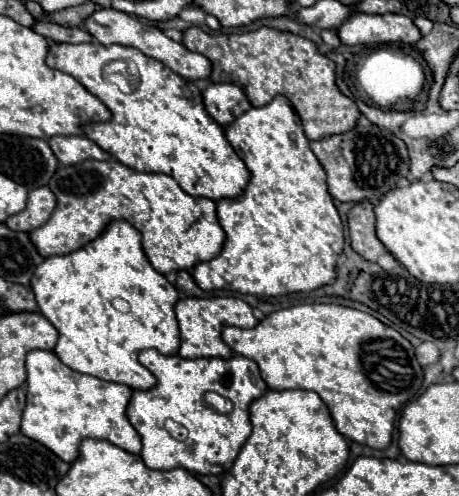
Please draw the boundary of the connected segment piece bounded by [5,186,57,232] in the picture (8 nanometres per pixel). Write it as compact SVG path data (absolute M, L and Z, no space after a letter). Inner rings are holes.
M47 186L35 188L33 192L29 192L27 208L25 208L23 212L15 214L15 216L9 216L5 224L7 224L11 230L31 232L31 230L43 226L43 224L49 220L51 212L55 210L55 204L57 204L57 200L55 200L53 192L51 192Z

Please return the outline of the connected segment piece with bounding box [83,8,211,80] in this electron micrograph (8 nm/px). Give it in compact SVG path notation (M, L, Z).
M97 8L87 20L83 20L83 26L97 42L101 42L105 46L121 44L121 46L139 48L145 56L167 64L167 68L171 68L175 74L183 76L185 80L201 80L201 78L207 78L211 72L211 62L203 54L187 50L183 44L167 38L157 26L143 24L137 16L131 16L131 14L113 10L113 8Z

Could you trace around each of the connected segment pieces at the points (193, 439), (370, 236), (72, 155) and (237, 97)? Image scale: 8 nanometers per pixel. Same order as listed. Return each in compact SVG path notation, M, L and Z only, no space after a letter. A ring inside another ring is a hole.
M145 350L139 354L139 362L157 378L157 384L147 392L135 390L129 404L127 404L127 418L141 436L143 462L153 470L171 470L171 468L185 468L193 474L223 474L235 462L239 450L243 448L245 440L251 436L251 422L249 422L249 404L259 398L267 384L263 382L259 368L253 360L233 354L231 358L195 358L187 360L181 356L165 356L157 350ZM205 392L217 392L233 402L231 414L217 414L203 402Z
M369 200L355 204L347 214L347 224L349 224L351 248L361 258L365 258L369 262L377 262L377 258L383 254L385 246L375 236L373 204Z
M51 136L49 140L51 150L55 152L59 164L69 166L69 164L79 164L83 160L109 160L111 156L101 150L95 142L91 142L85 136Z
M211 84L203 92L203 104L219 126L231 124L239 114L251 108L245 92L235 84Z

